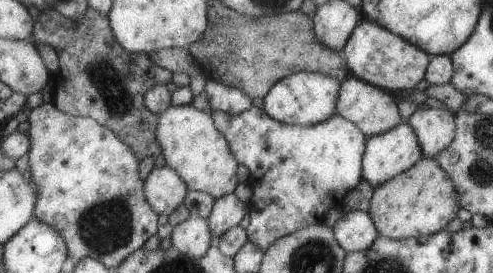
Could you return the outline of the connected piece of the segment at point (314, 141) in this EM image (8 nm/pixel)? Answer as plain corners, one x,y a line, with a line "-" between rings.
250,106
248,111
243,111
240,115
235,116
229,116
222,112
211,111
210,113
216,129
224,136
226,143
228,143
228,148
230,149
230,153
234,155
234,159
236,159
238,164
242,164
248,170
249,176
246,183
250,187
250,190
252,190
252,197
250,197
248,202
249,212
247,214
250,219
250,224
246,227
245,231
247,234
247,241
254,243
254,246
258,247
258,249
262,249
262,252
270,246
270,243
273,243
280,237
284,237
284,235
289,235
298,229
303,229
304,227
308,227
308,225
314,225
314,223
317,222
323,223
326,211
340,207
344,195
351,189
354,189
356,184
361,180
361,159
365,148
365,135
354,123
344,119
342,116
334,114
326,121
302,127
301,125
280,123
272,119
269,115
266,115
263,109
258,109
258,107
254,106

